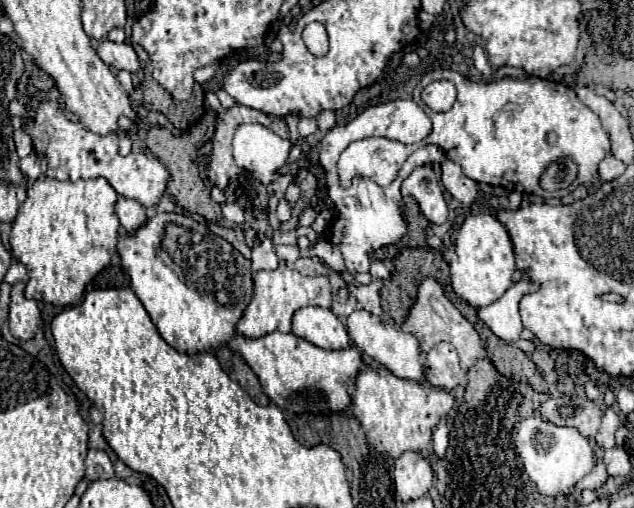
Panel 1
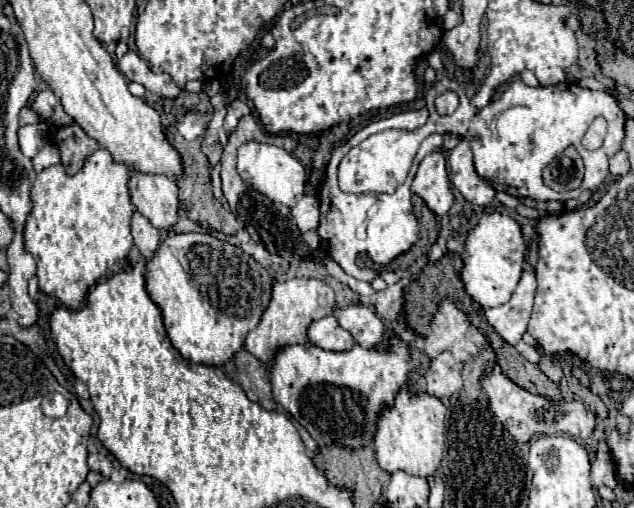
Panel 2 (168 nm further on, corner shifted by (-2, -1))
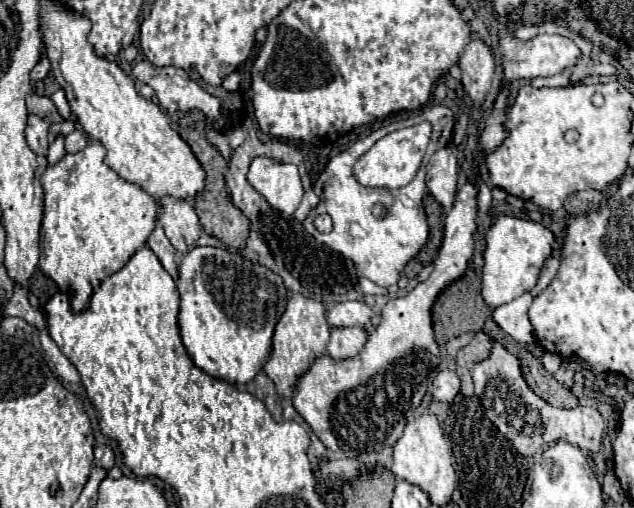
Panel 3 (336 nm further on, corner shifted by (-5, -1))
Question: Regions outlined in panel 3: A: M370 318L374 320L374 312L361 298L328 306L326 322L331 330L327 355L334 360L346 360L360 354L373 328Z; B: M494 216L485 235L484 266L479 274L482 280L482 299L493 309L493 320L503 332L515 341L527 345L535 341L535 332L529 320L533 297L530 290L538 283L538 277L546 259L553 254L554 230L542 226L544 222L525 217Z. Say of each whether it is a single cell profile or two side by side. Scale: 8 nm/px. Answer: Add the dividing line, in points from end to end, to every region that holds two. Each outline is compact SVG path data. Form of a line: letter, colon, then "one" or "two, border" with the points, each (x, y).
A: two, border (331, 327), (358, 326), (363, 327), (369, 332)
B: two, border (528, 293), (524, 292), (493, 309)

